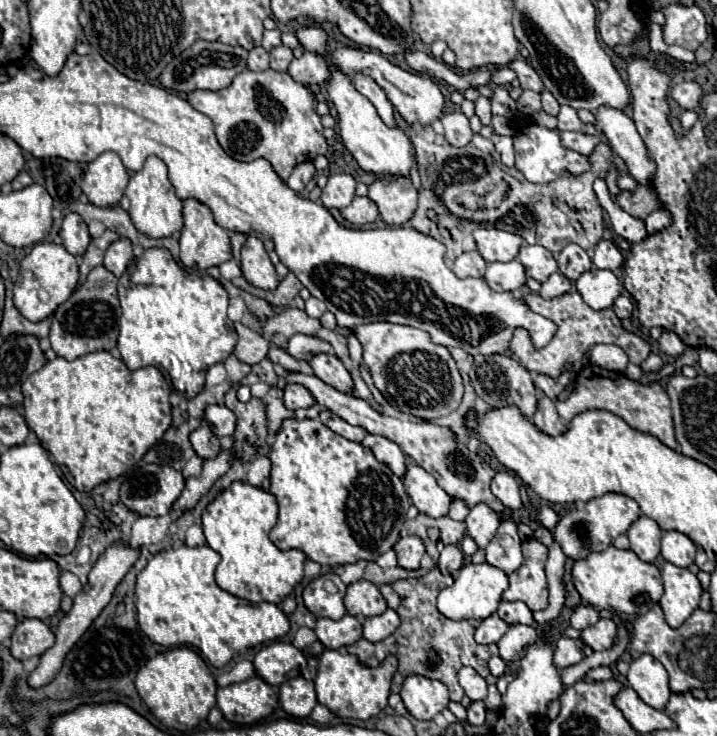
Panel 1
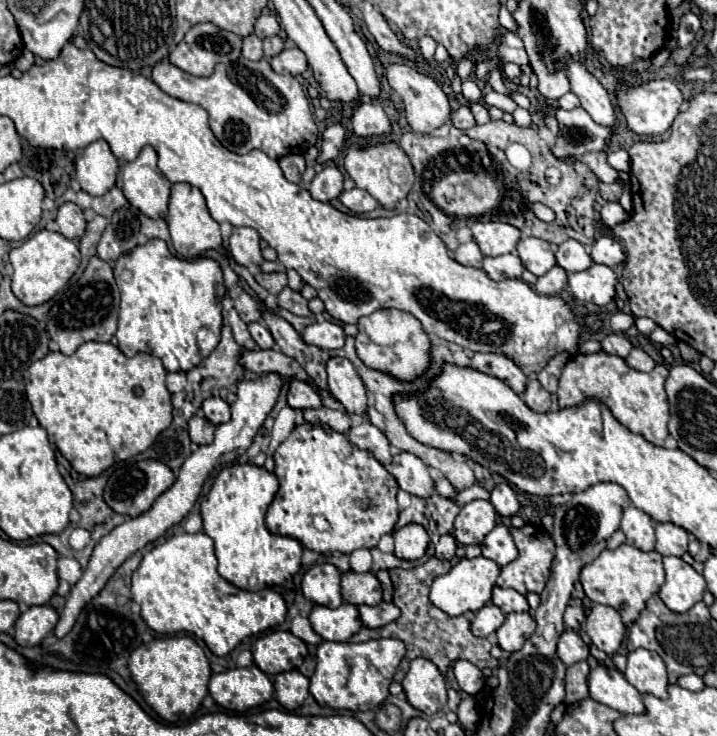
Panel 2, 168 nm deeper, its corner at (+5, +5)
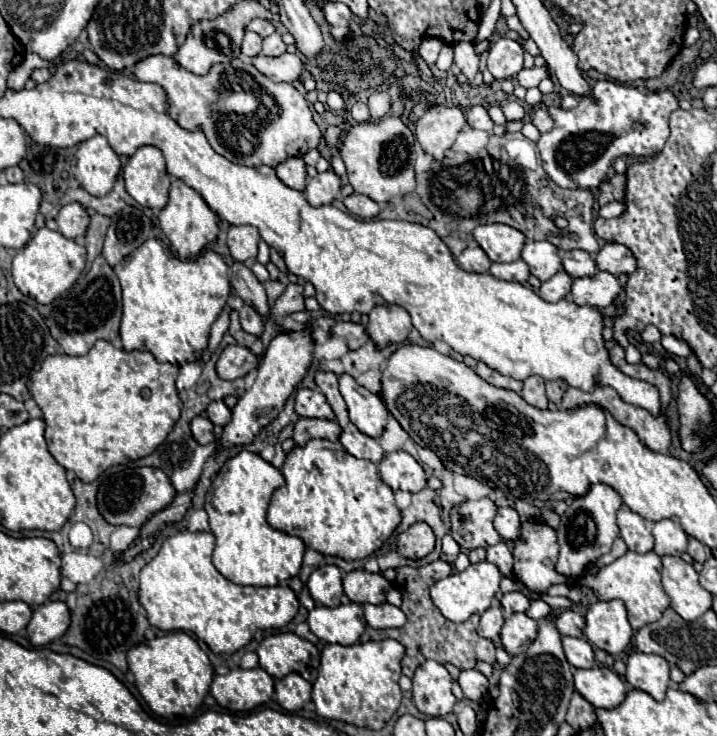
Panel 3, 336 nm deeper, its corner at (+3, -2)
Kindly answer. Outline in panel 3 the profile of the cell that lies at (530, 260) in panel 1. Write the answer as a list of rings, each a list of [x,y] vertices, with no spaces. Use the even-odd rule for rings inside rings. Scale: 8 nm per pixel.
[[[526,242],[522,260],[528,264],[530,274],[536,276],[540,282],[550,280],[558,270],[562,270],[560,252],[550,242]]]

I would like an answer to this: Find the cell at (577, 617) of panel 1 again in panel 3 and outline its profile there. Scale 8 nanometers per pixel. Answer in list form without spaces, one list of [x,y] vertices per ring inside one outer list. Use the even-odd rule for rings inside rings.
[[[562,610],[556,618],[556,628],[562,636],[576,636],[584,638],[584,618],[576,610]]]

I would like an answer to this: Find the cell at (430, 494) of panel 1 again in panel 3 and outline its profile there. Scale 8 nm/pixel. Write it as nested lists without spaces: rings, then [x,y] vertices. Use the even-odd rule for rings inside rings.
[[[390,452],[386,454],[386,460],[378,464],[382,480],[392,490],[404,490],[404,492],[420,492],[426,488],[426,474],[422,466],[408,454],[408,452]]]

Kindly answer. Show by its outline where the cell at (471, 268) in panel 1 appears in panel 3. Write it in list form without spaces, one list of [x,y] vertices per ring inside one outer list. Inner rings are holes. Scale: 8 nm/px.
[[[468,246],[458,258],[456,262],[466,270],[466,272],[488,272],[492,260],[484,254],[484,250],[480,246]]]

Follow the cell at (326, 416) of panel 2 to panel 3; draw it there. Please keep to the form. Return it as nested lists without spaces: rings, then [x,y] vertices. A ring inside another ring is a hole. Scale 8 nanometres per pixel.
[[[300,418],[294,426],[294,442],[304,444],[304,432],[310,438],[328,438],[338,440],[342,434],[342,428],[336,420],[322,420],[322,418]]]

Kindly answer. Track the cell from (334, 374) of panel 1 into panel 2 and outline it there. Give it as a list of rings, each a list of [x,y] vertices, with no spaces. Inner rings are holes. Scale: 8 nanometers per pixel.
[[[332,357],[326,363],[330,393],[344,405],[348,415],[364,415],[368,409],[366,387],[354,365],[344,357]]]

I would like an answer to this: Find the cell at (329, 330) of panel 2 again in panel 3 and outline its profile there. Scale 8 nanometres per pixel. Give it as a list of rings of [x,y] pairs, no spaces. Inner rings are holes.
[[[338,320],[338,322],[330,328],[330,336],[334,336],[334,338],[344,338],[350,350],[358,350],[358,348],[368,340],[364,326],[354,324],[354,322],[342,322],[342,320]]]

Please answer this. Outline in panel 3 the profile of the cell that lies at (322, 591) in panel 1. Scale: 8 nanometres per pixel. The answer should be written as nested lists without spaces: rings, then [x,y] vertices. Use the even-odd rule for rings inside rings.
[[[320,566],[308,578],[308,592],[316,604],[336,608],[342,604],[342,572],[336,566]]]

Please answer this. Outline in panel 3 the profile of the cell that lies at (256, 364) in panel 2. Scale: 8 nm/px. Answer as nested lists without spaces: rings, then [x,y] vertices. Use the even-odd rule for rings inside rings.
[[[226,346],[218,358],[216,372],[224,380],[236,380],[236,378],[244,378],[248,372],[258,370],[258,366],[260,366],[260,358],[248,348]]]

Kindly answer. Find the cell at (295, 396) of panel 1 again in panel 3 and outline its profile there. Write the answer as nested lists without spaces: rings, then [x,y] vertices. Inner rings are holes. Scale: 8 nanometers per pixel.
[[[300,388],[296,392],[296,414],[298,416],[306,416],[306,418],[326,418],[326,420],[334,420],[334,412],[328,406],[326,398],[322,396],[322,392],[318,390],[308,390],[308,388]]]

